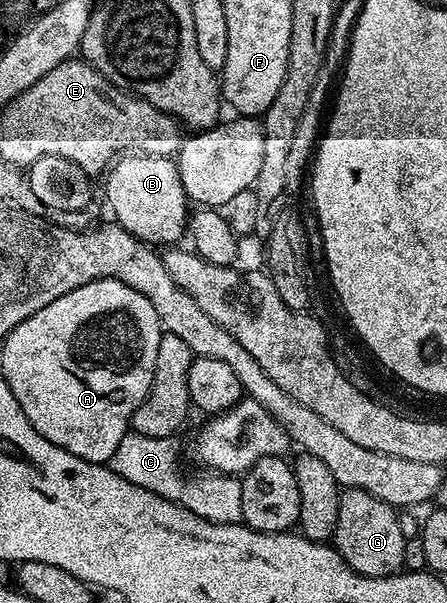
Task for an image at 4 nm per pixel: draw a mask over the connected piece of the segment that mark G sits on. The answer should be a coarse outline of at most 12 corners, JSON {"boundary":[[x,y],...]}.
{"boundary":[[365,490],[340,495],[334,549],[354,572],[404,570],[397,507]]}

